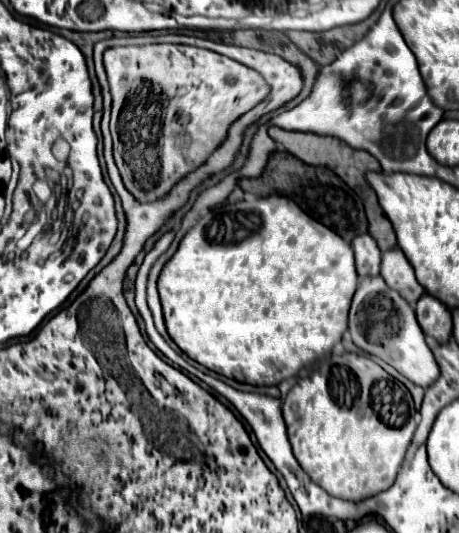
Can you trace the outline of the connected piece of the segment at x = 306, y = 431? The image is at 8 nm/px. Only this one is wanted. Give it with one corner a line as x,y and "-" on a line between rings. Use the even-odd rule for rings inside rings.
330,355
326,363
320,369
316,369
310,377
298,379
282,403
282,413
288,427
288,439
294,449
294,457
298,459
300,467
310,475
310,479
314,479
316,485
324,487
328,493
332,493
332,497
338,499
360,501
392,487
398,469
404,461
406,449
416,431
414,419
408,419
402,427
390,427
382,423
380,417
374,413
370,405
370,391
378,381
376,367
380,365
376,365
364,355

